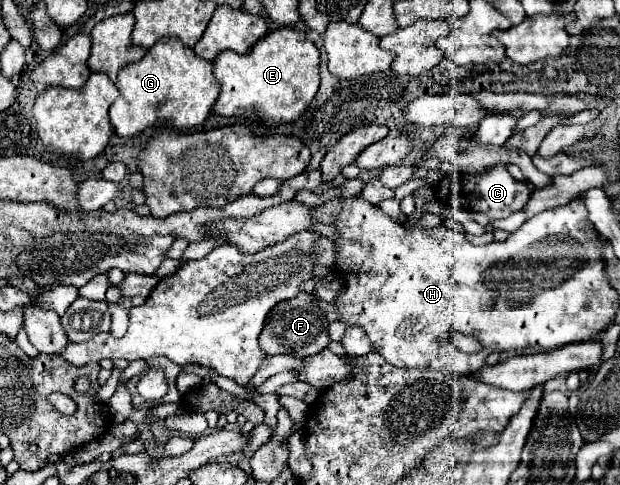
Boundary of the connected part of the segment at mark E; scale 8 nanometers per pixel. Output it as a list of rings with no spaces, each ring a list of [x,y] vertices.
[[[280,27],[264,35],[258,45],[240,55],[234,51],[222,51],[212,61],[214,75],[220,83],[220,95],[214,103],[218,115],[236,115],[258,127],[276,127],[278,123],[296,121],[306,105],[314,99],[318,77],[318,47],[306,39],[304,31]]]

